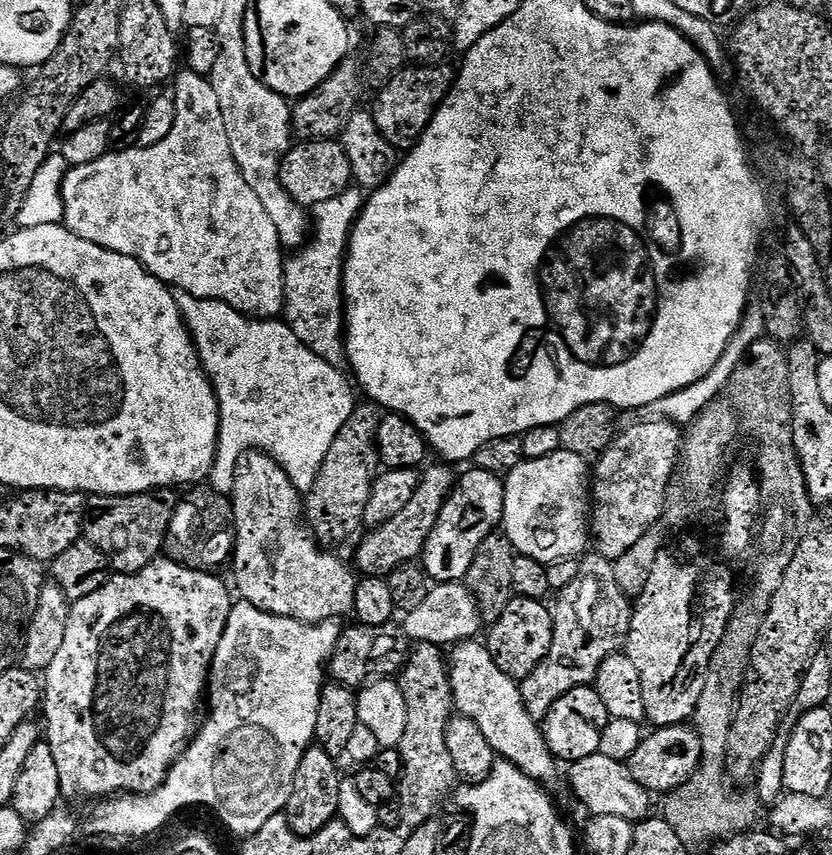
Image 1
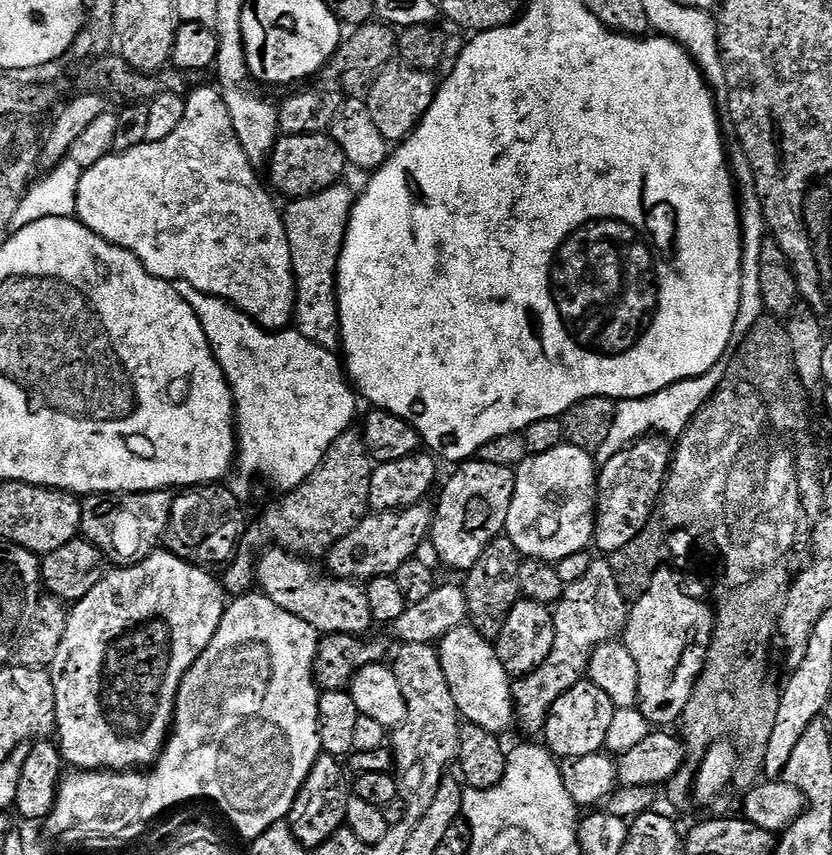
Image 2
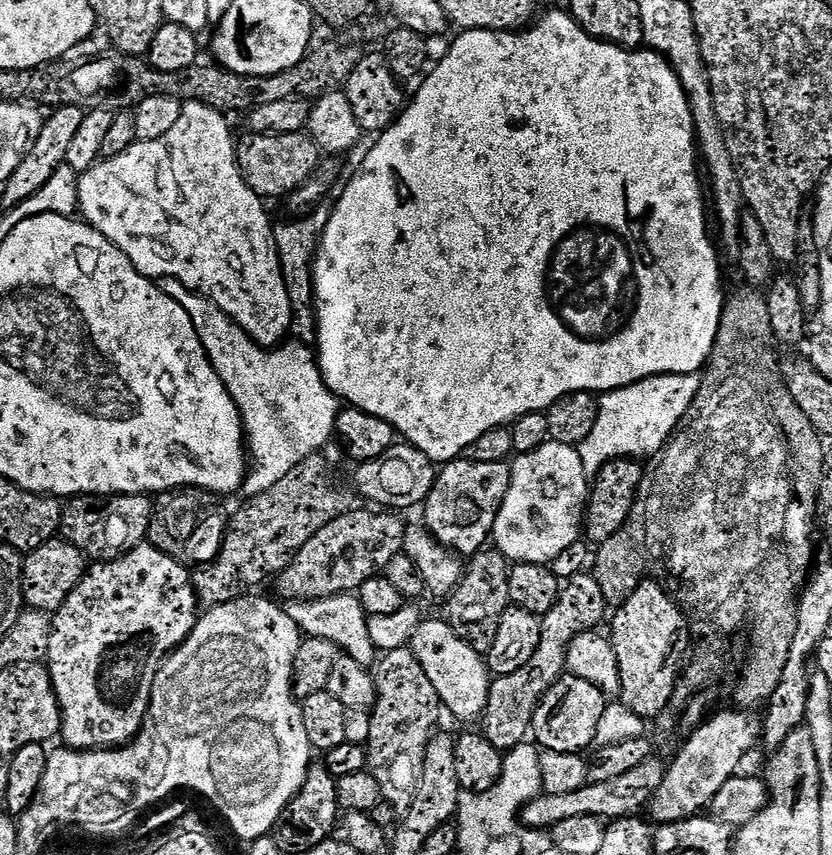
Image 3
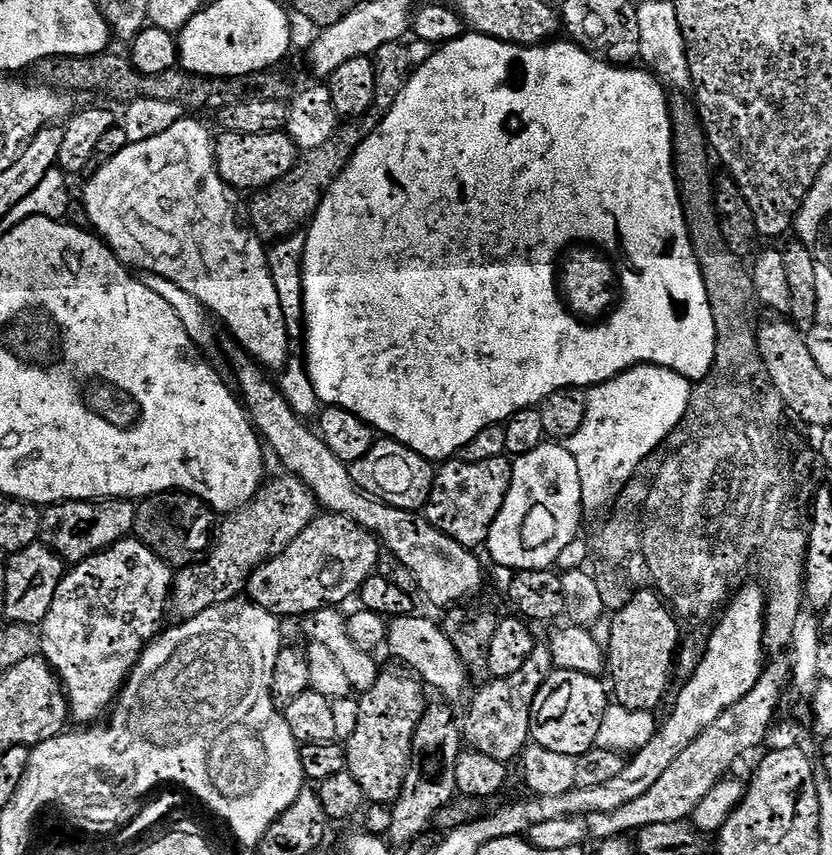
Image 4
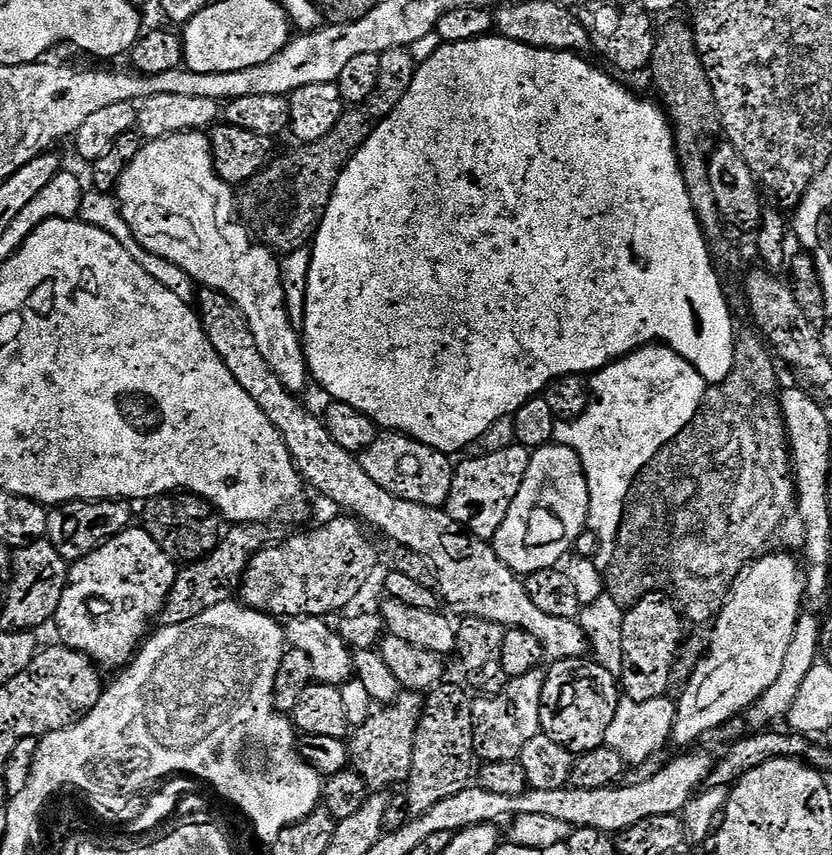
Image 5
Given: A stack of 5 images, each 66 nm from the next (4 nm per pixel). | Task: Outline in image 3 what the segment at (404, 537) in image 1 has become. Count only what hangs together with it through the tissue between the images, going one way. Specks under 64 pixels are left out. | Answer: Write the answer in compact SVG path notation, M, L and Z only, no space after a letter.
M342 512L318 530L278 575L278 592L286 602L314 601L350 594L359 589L403 551L405 524L390 512Z

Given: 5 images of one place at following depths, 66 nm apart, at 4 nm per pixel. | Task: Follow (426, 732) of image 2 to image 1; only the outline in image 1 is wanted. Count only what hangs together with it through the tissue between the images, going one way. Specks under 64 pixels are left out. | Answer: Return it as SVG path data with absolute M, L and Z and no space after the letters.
M417 643L408 653L408 663L398 676L398 683L405 695L409 714L406 732L398 747L404 763L404 781L398 784L398 824L417 824L418 827L437 815L444 796L457 787L459 776L454 770L450 746L446 744L448 724L454 715L454 698L449 676L450 664L443 647Z

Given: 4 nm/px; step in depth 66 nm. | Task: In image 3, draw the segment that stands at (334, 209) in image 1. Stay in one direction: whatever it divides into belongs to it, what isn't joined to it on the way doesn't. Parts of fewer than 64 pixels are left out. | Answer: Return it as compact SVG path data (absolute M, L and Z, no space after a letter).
M326 204L317 205L306 220L296 220L273 229L276 248L279 250L280 263L284 270L284 280L292 302L291 335L303 343L313 343L316 338L316 315L314 307L314 288L312 285L311 266L319 249L320 239L324 235L325 226L331 216L331 207Z

